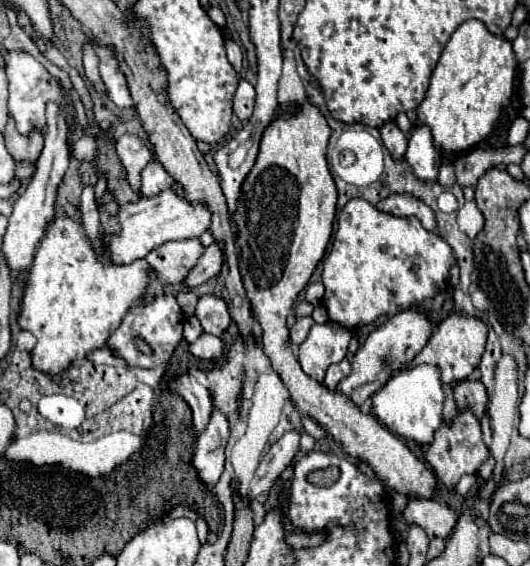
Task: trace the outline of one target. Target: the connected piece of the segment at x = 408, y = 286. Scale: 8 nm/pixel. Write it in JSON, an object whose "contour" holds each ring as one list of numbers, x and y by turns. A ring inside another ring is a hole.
{"contour":[[353,198,339,216,339,228,335,234,333,248,323,264,321,280,325,284,323,306,327,308,329,320,353,330,365,324,375,322,379,316,393,316,397,310,403,310,415,302,437,296,447,288,449,268,453,264,451,246,437,234,427,232,423,224,411,218,397,218,393,214,379,212,363,198]]}

